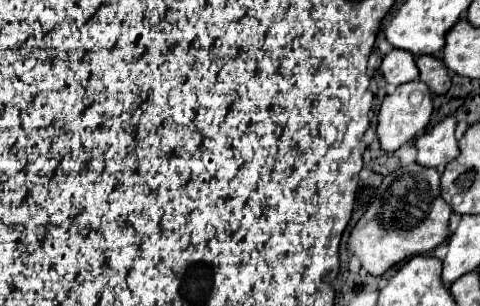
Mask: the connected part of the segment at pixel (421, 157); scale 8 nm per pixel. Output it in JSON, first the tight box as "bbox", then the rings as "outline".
{"bbox":[417,115,459,169],"outline":[[[447,115],[443,121],[433,125],[429,131],[417,137],[417,163],[423,167],[443,169],[449,161],[459,155],[459,143],[455,137],[457,119]]]}

